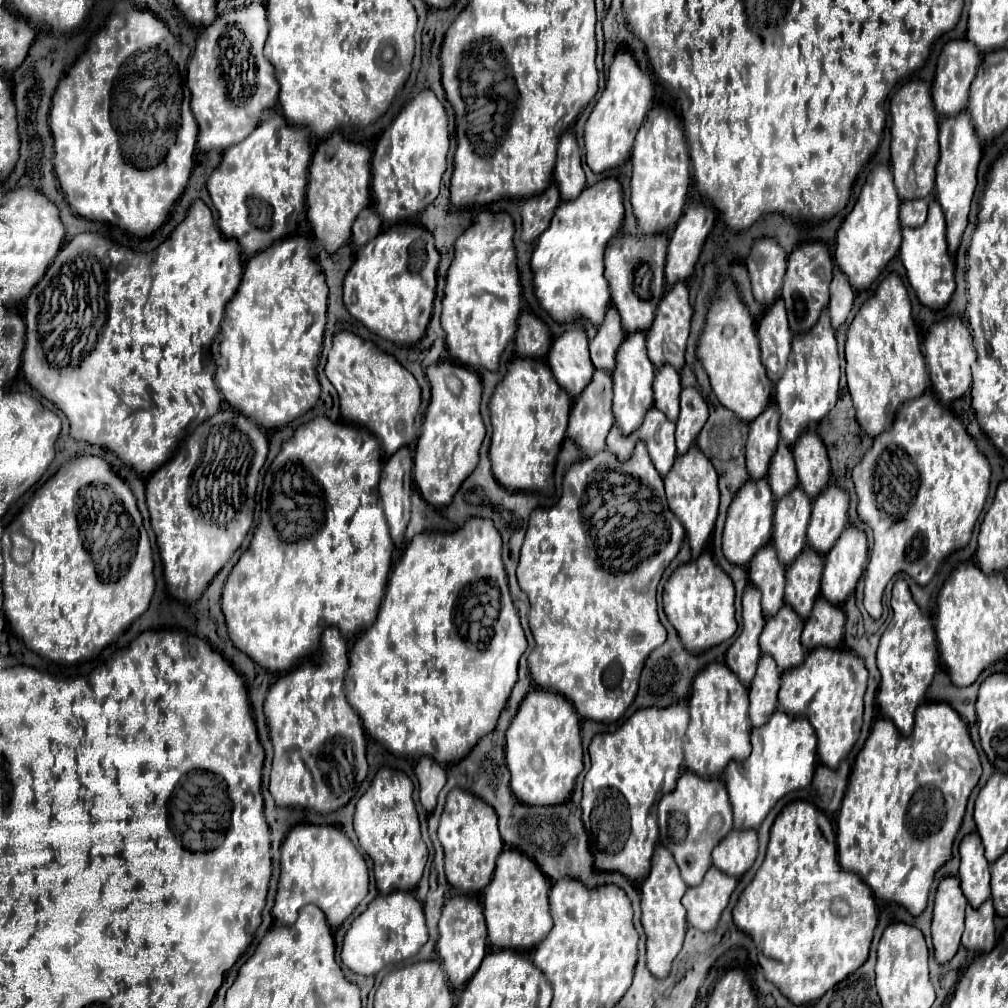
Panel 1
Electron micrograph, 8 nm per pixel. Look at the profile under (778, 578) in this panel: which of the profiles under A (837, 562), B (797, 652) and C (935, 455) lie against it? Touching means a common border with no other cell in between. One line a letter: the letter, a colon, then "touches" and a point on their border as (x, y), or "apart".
A: apart
B: touches (776, 613)
C: apart

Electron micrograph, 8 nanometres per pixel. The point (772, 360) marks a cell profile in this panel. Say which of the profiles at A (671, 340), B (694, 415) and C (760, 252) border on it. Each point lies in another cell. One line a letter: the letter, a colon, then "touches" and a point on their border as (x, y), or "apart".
A: apart
B: apart
C: touches (772, 304)

